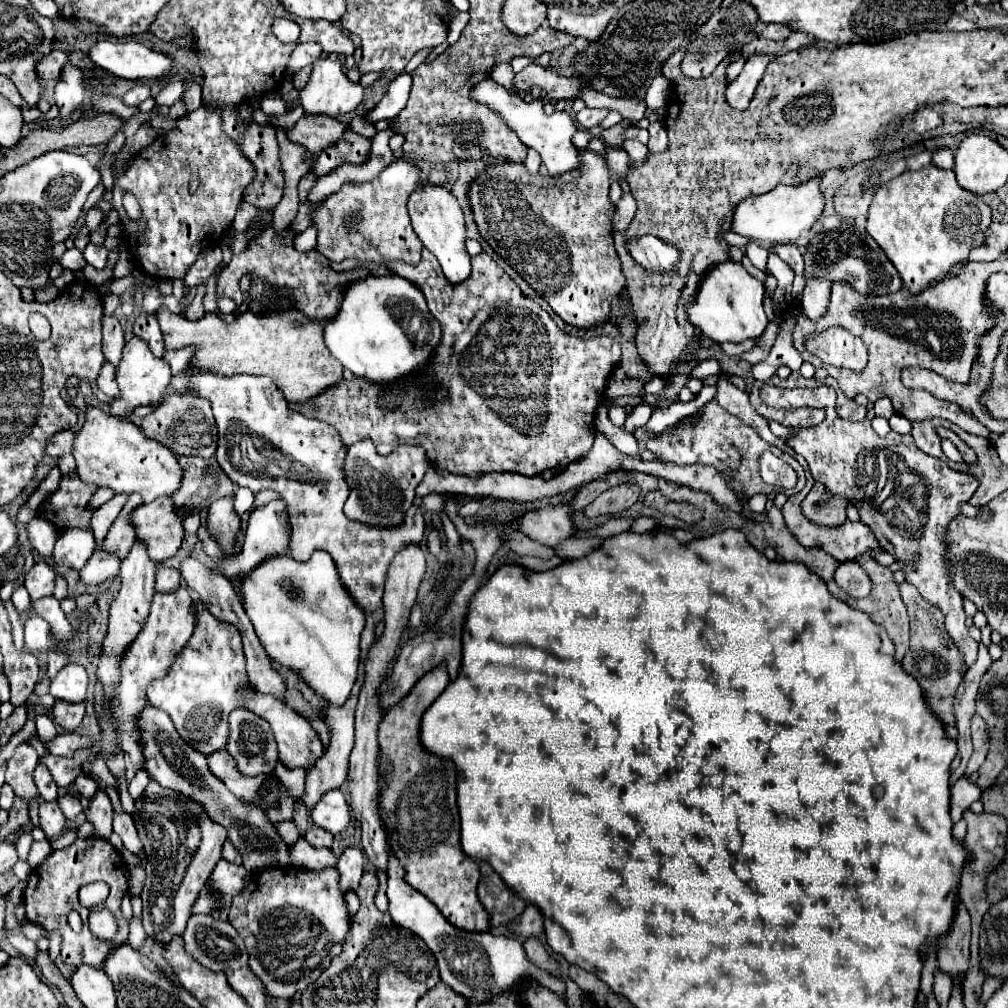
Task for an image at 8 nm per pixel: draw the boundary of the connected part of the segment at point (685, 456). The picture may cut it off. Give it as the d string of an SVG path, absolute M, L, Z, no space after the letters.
M714 399L704 405L702 417L696 425L682 425L672 429L672 433L664 431L662 435L654 437L648 445L668 445L668 459L674 465L712 465L720 475L724 475L726 485L736 493L738 499L746 499L758 493L772 493L774 487L766 485L758 473L758 455L768 451L770 445L758 437L758 433L742 423L738 417L726 413Z

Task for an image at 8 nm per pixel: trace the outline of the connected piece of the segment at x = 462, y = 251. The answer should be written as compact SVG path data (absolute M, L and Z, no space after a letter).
M444 187L420 189L420 191L410 195L408 213L410 213L410 219L412 219L412 227L418 233L420 241L424 243L424 247L432 255L436 255L444 277L454 285L468 279L468 275L470 275L470 255L466 251L466 245L464 245L466 223L464 223L464 215L462 215L462 209L460 209L456 197L450 191L446 191Z

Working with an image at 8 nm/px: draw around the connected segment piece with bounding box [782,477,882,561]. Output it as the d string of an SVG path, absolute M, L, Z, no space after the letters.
M808 477L806 487L804 487L800 493L788 497L786 505L782 507L784 523L786 523L786 527L790 529L790 533L798 539L800 545L804 545L804 547L820 547L820 549L824 549L826 553L830 553L830 555L832 555L834 559L838 559L838 561L848 561L848 559L856 559L856 557L864 557L864 555L882 551L880 545L878 545L878 539L874 537L874 533L870 533L870 527L864 525L864 523L860 523L860 521L846 521L846 523L842 523L840 527L824 527L824 525L816 525L814 521L806 519L806 517L802 515L800 503L802 503L802 499L808 495L808 491L812 489L812 485L814 485L814 479Z

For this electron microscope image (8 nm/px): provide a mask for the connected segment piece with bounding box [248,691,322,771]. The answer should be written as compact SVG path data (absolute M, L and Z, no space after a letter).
M254 693L252 701L248 703L248 709L252 713L258 713L260 717L264 717L274 733L274 739L278 743L278 751L280 751L280 763L288 769L310 769L310 765L314 765L314 761L318 761L318 757L322 757L322 741L318 739L318 733L312 729L312 725L298 715L294 709L290 709L288 705L284 705L282 701L278 701L276 697L266 697L264 693Z

